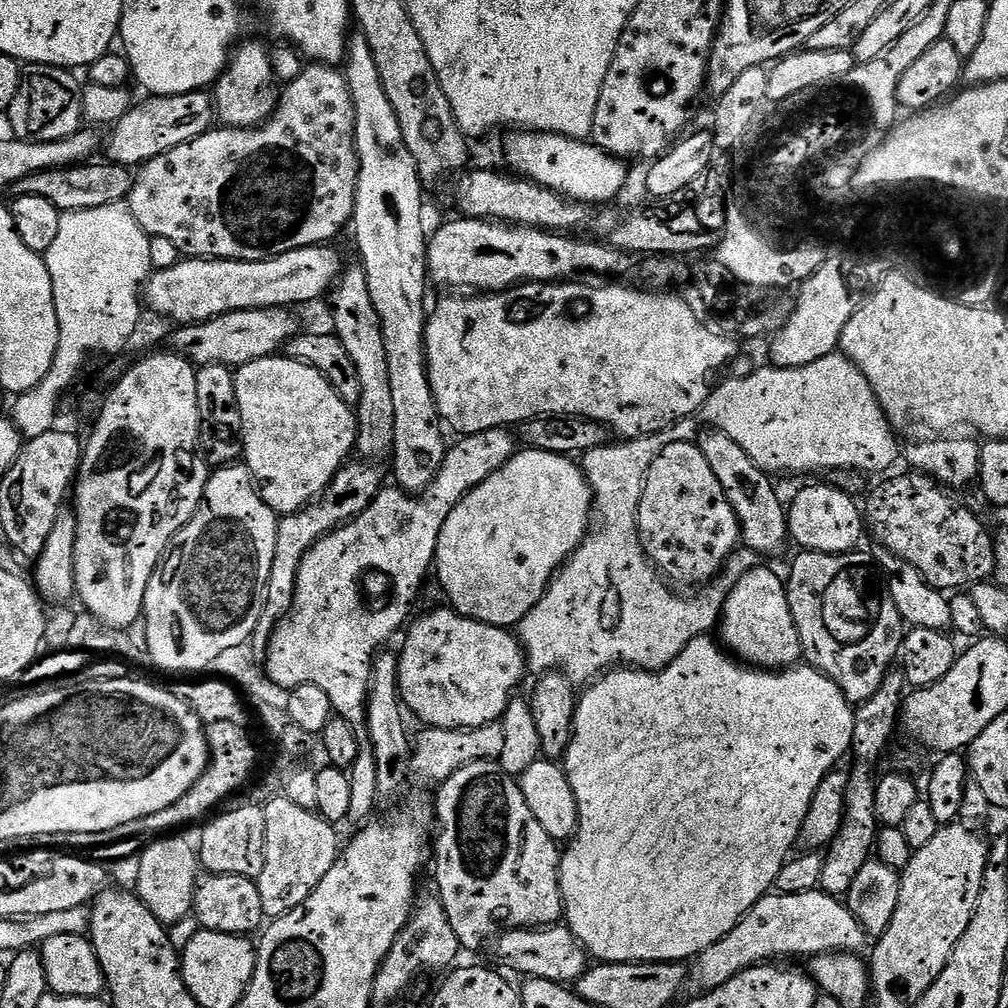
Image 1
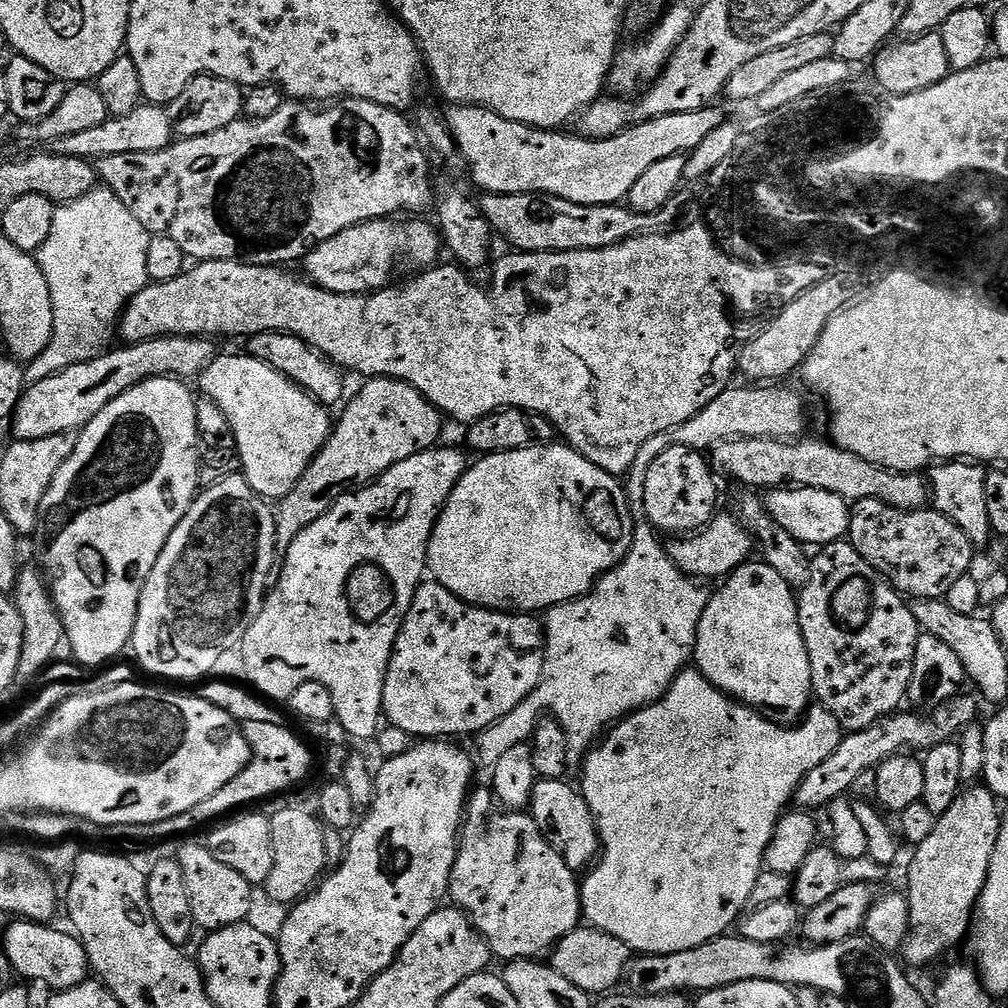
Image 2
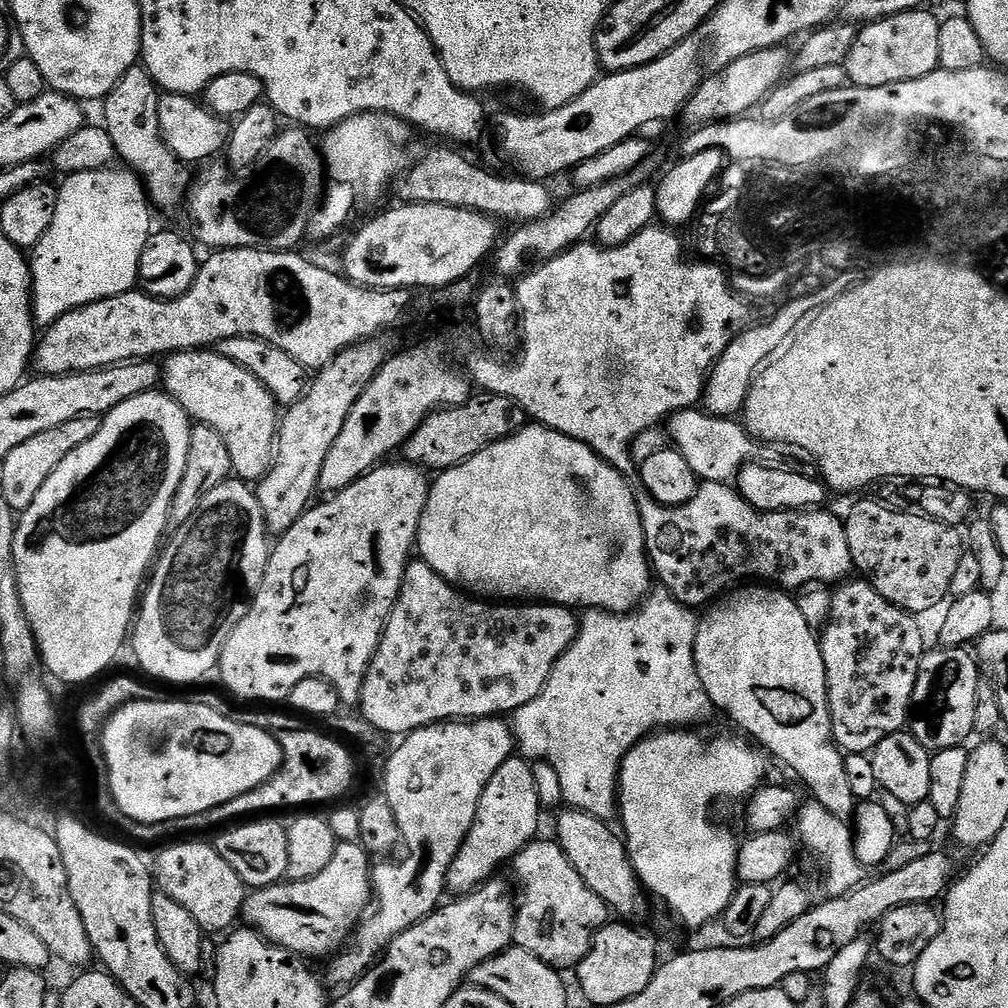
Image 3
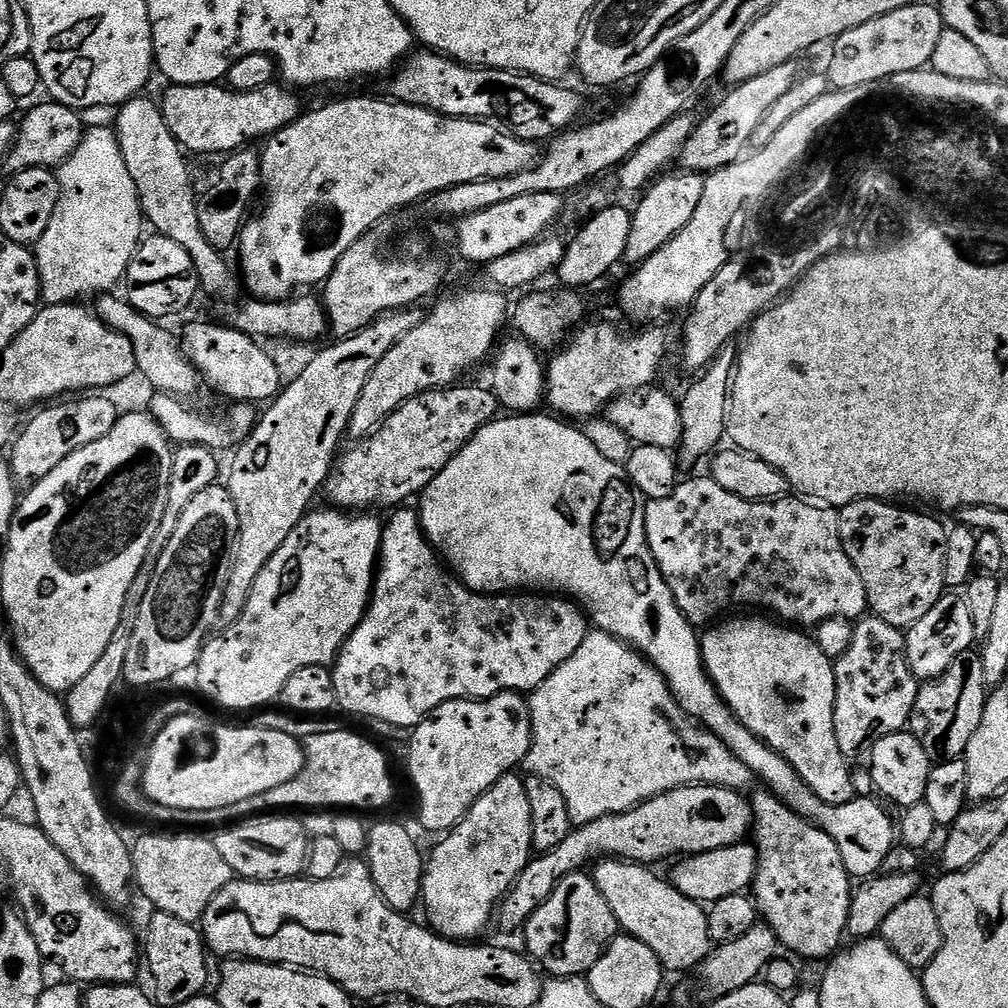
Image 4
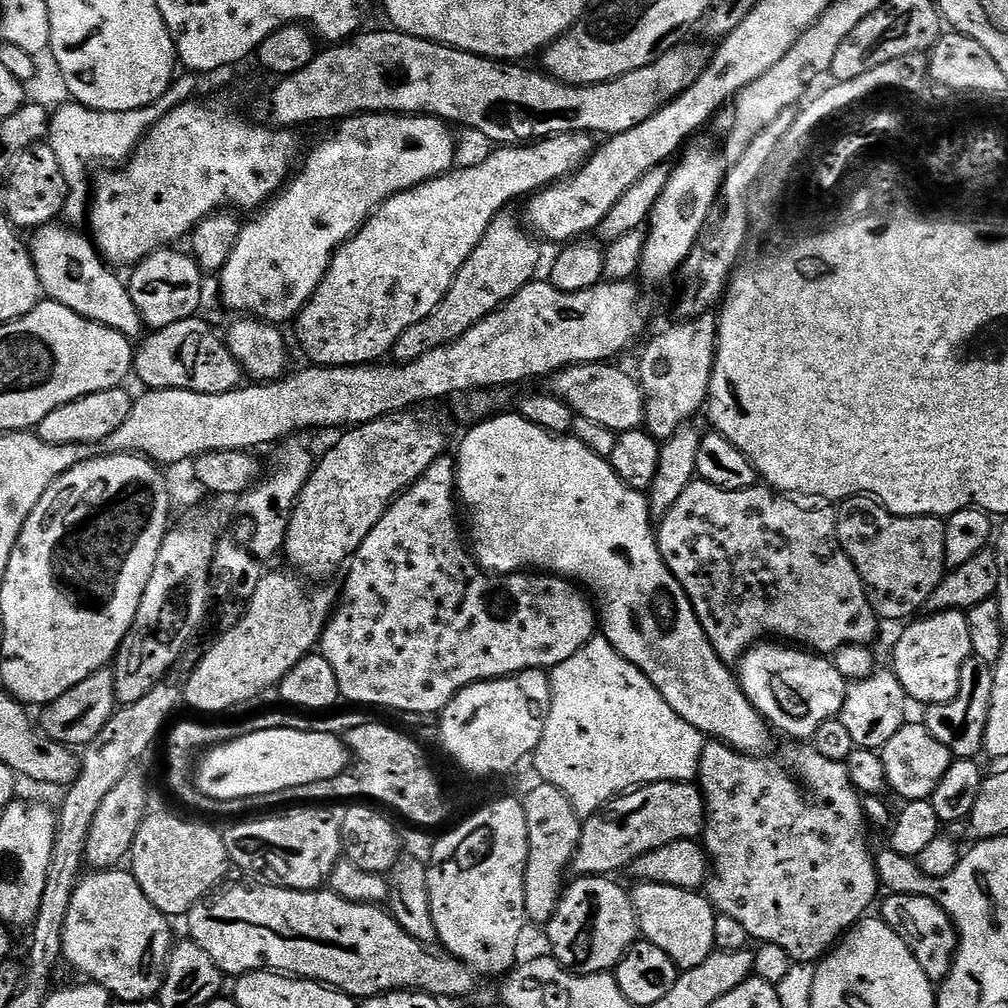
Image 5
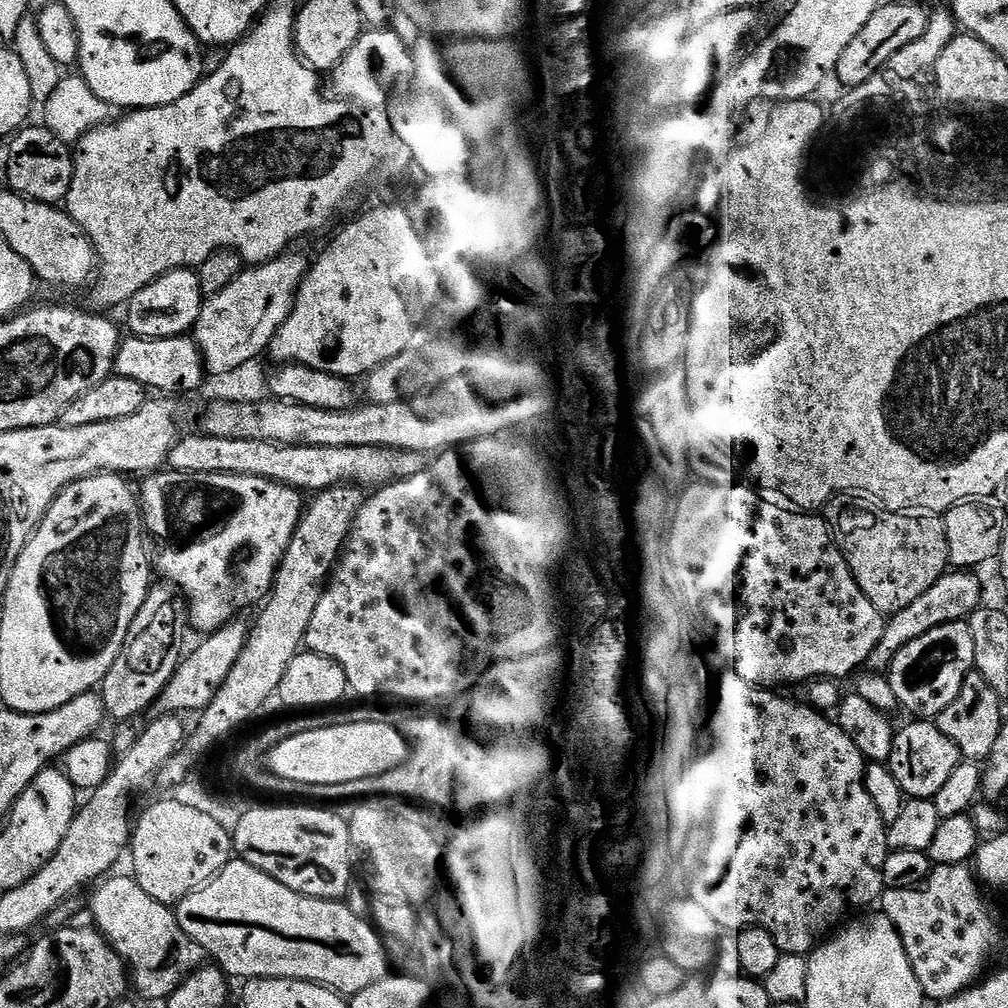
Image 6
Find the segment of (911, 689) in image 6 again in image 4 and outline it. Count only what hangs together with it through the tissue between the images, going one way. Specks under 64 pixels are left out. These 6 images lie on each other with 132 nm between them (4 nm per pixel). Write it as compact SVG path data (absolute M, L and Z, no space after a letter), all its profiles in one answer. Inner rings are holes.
M946 594L934 606L934 610L926 614L926 618L914 622L914 626L907 629L904 653L908 655L912 673L923 682L946 674L950 662L954 662L958 654L969 651L977 640L974 618L970 615L970 606L964 601L963 595Z

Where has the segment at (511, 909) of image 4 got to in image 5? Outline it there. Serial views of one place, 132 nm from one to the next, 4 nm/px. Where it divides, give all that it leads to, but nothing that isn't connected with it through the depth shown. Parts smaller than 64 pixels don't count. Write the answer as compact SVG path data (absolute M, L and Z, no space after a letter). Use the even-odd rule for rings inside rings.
M667 780L617 796L580 825L580 841L570 868L577 877L606 876L631 869L633 862L679 840L696 840L706 819L704 794L695 783Z

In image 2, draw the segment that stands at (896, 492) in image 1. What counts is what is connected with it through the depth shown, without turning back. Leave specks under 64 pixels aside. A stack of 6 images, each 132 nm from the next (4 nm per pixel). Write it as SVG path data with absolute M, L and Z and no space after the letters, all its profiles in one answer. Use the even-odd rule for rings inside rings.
M857 500L850 508L852 520L848 524L847 539L858 550L858 554L878 574L882 574L892 583L892 587L905 597L917 600L943 600L947 597L950 586L958 582L958 578L969 575L972 564L974 545L950 518L946 518L935 510L921 510L918 512L899 512L880 500Z

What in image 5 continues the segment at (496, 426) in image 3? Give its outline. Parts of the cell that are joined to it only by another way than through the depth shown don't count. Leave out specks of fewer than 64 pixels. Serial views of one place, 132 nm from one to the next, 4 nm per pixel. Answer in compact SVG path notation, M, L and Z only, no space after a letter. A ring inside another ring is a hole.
M409 410L407 412L397 412L395 416L383 416L377 420L371 420L365 424L358 425L357 428L347 429L343 433L344 436L324 457L315 461L310 478L302 486L300 497L296 500L296 505L292 511L292 517L288 523L286 536L284 538L284 547L282 549L282 556L285 556L291 567L295 569L301 577L309 578L308 576L328 576L331 572L336 572L345 567L351 561L352 555L358 550L358 546L362 546L362 542L366 542L366 534L370 534L370 530L374 530L374 526L378 526L378 518L382 518L382 514L391 506L392 501L396 497L401 496L408 487L414 482L418 482L418 478L422 478L422 474L426 474L426 470L430 470L430 466L434 466L434 462L438 457L445 455L448 449L448 436L444 433L444 428L440 424L435 424L432 420L427 420L424 416L415 416L415 411Z

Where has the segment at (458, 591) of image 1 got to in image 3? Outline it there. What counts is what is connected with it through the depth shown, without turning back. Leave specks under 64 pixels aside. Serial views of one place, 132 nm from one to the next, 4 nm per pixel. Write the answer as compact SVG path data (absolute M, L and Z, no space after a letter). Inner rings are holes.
M532 422L506 438L487 444L482 450L478 450L478 454L466 458L458 466L443 469L437 476L440 477L431 481L428 490L426 510L422 510L422 522L418 526L415 547L418 549L419 559L425 560L442 579L455 584L465 593L476 598L491 598L496 602L543 602L560 604L563 608L573 610L599 610L623 614L635 612L652 591L654 573L650 567L648 549L644 546L642 518L638 514L633 485L628 485L620 477L623 476L621 469L606 463L598 453L590 450L590 446L552 428Z

